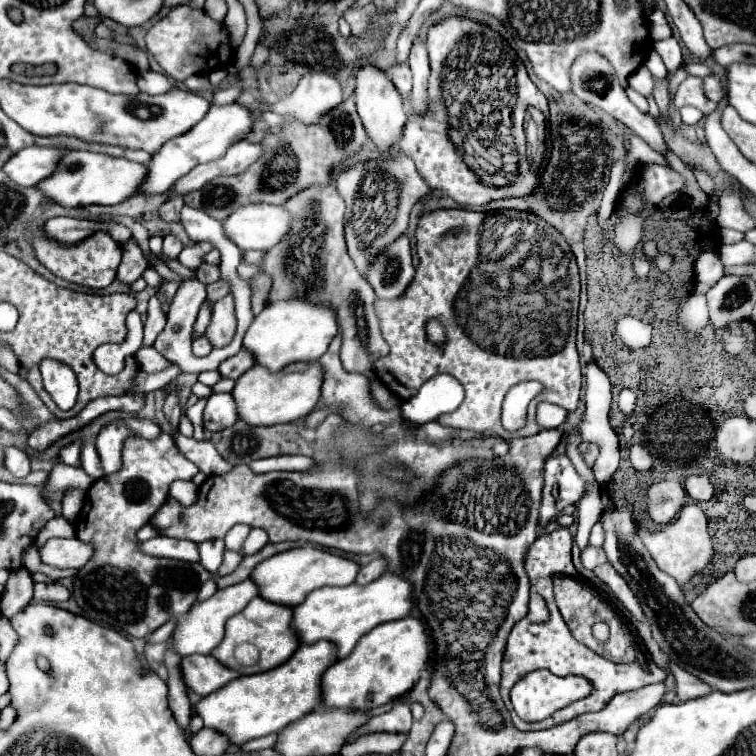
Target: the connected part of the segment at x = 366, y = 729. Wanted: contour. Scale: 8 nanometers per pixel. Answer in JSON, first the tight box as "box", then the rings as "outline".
{"box":[348,703,412,741],"outline":[[[400,703],[400,705],[394,705],[388,713],[370,719],[364,727],[360,727],[356,733],[352,733],[348,741],[354,741],[366,733],[408,733],[410,725],[412,725],[410,707]]]}

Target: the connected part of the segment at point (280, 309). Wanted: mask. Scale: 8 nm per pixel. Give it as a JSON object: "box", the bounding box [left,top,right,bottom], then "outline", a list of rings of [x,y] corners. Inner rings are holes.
{"box":[244,299,338,373],"outline":[[[282,299],[278,303],[268,303],[266,309],[254,319],[244,337],[244,347],[254,353],[256,363],[276,373],[288,363],[320,359],[336,333],[338,317],[334,315],[332,307],[326,307],[326,303],[310,303],[308,299]]]}

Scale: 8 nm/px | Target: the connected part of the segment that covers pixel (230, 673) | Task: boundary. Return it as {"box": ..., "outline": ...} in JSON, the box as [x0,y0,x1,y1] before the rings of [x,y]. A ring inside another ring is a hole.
{"box":[182,655,242,697],"outline":[[[188,655],[188,657],[184,657],[182,659],[182,673],[184,673],[186,685],[202,697],[222,689],[232,679],[242,677],[238,671],[218,663],[212,655]]]}

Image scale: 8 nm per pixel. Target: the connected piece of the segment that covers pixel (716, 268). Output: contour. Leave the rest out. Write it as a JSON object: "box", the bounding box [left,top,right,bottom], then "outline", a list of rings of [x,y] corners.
{"box":[694,249,724,283],"outline":[[[712,249],[702,251],[694,265],[694,277],[702,283],[716,283],[722,275],[724,275],[724,269],[722,269],[718,253]]]}

